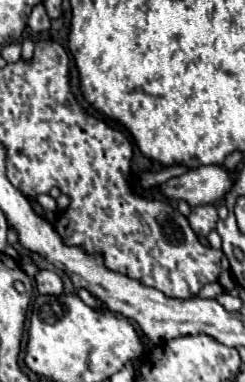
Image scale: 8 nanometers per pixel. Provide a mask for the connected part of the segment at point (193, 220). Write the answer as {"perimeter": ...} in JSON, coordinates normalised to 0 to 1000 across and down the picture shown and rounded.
{"perimeter":[[[812,537],[780,547],[780,563],[763,568],[780,599],[804,615],[845,615],[861,599],[878,599],[886,584],[886,547],[869,537]]]}

